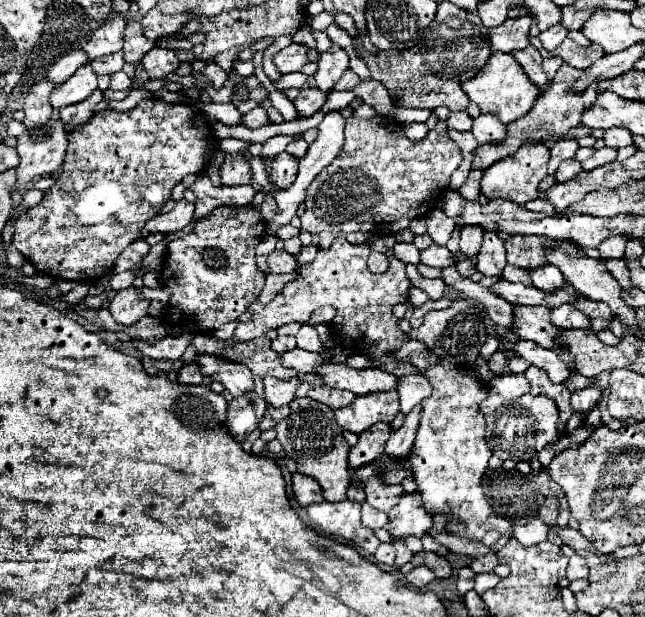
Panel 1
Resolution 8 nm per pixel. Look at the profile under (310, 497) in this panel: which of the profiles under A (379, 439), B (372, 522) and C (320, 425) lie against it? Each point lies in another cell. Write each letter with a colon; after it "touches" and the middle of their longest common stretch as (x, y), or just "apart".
A: apart
B: apart
C: touches (315, 481)

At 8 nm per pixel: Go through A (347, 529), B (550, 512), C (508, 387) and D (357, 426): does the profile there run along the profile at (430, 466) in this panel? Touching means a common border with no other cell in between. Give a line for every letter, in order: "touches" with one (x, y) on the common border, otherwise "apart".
A: apart
B: touches (487, 500)
C: touches (482, 401)
D: apart

